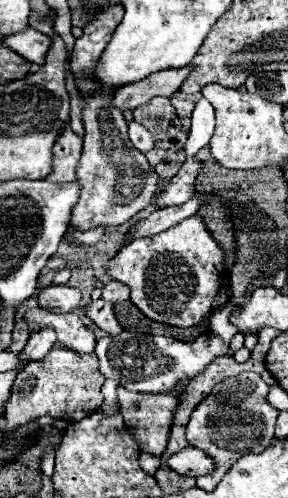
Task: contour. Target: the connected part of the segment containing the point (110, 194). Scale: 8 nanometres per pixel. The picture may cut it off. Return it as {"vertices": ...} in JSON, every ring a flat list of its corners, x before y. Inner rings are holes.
{"vertices":[[100,86,94,96,86,98,84,116,84,150,78,162,76,182,80,184,80,198,76,208,72,208,70,226,90,230,96,226,120,226,144,210,154,194,158,192,158,174,146,162,144,154,138,152,126,134,126,120,118,108,112,106,114,88]]}

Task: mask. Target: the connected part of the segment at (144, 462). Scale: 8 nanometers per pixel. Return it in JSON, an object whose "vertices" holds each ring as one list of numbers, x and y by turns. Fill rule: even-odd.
{"vertices":[[140,454,140,468,146,474,154,474,160,468,160,458,158,456,150,456,150,454]]}

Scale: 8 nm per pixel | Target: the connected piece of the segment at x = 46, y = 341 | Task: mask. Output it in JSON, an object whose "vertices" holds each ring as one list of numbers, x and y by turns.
{"vertices":[[42,328,42,332,36,332,34,336,30,336,22,354,28,360,42,360,52,350,54,344,56,344,54,328]]}

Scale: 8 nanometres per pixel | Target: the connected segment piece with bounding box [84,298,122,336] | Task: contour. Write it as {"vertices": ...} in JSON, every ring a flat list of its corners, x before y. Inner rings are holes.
{"vertices":[[96,300,96,302,90,302,86,308,84,308,84,312,86,312,86,316,100,328,100,330,104,330,104,332,108,332,108,334,118,334,118,332,122,332,122,326,118,324,118,320,116,320,116,316,114,316,114,306,110,304,110,302,106,302,106,300]]}

